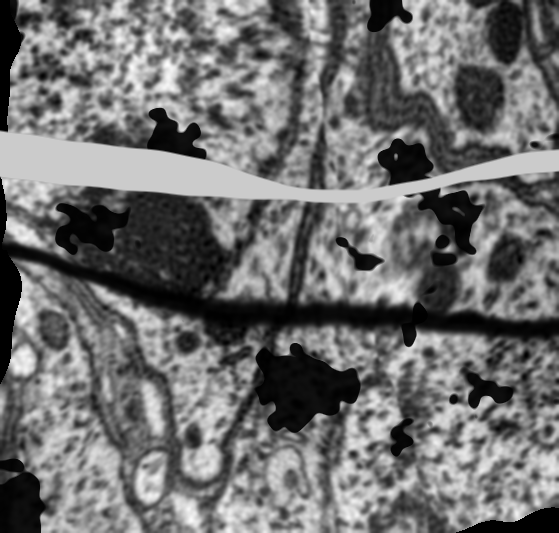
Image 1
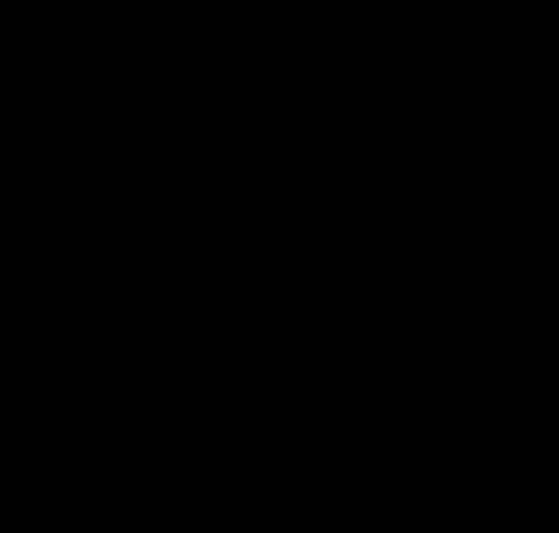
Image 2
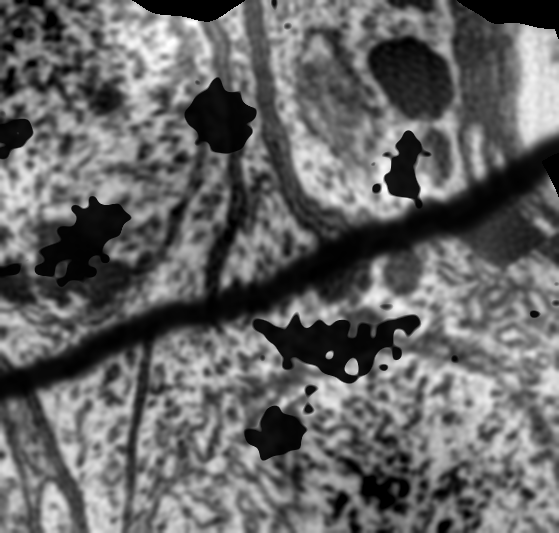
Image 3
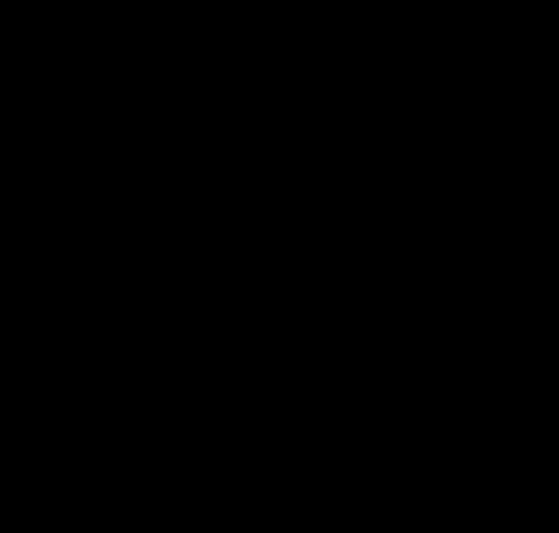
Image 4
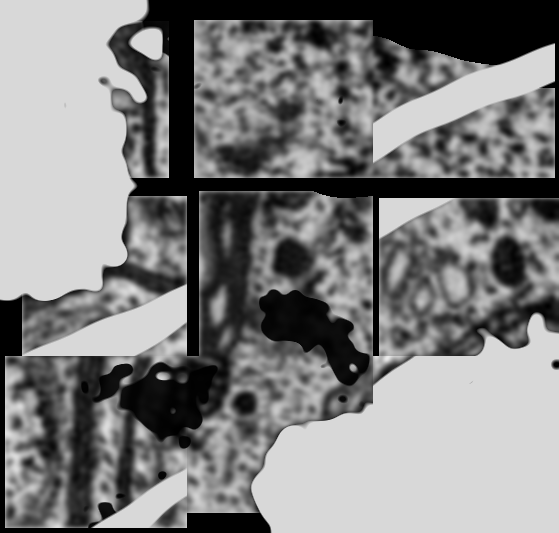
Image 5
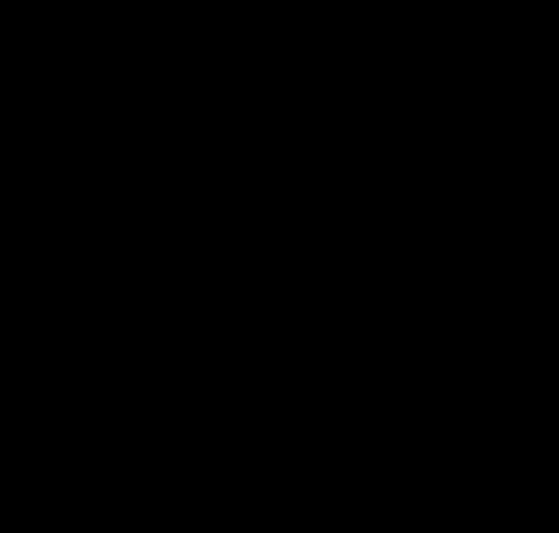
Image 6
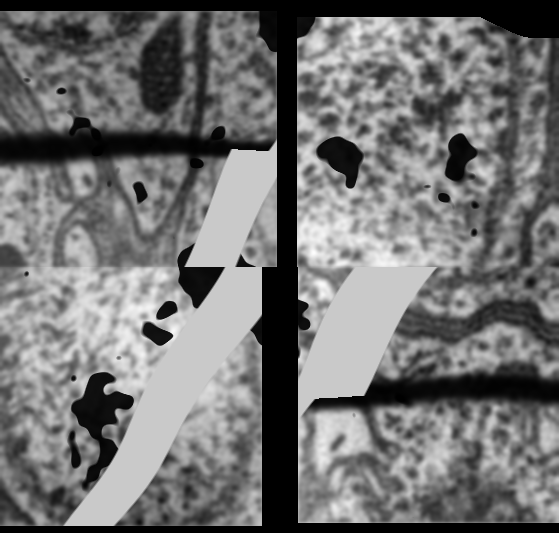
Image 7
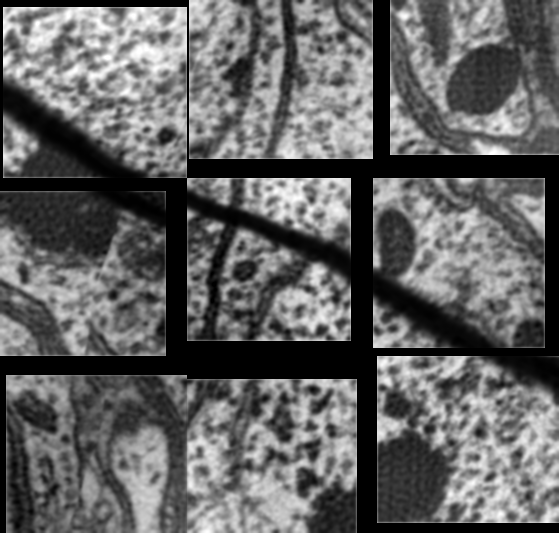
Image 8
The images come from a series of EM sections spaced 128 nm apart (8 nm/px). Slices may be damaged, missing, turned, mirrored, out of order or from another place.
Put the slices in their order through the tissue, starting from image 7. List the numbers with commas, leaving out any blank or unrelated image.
7, 5, 3, 1, 8

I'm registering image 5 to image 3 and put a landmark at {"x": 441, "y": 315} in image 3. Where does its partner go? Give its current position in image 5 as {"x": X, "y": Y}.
{"x": 487, "y": 266}

